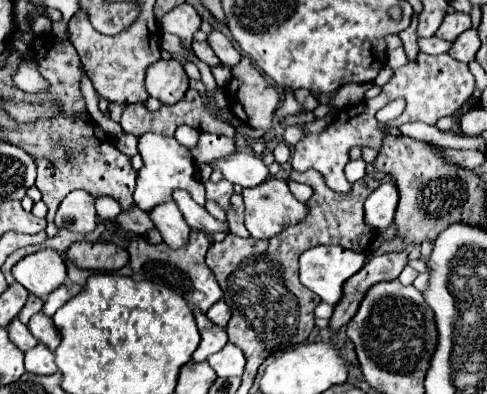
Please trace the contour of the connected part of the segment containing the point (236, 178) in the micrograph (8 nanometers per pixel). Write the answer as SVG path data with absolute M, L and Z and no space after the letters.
M240 150L234 154L228 154L224 158L212 160L210 166L218 168L226 180L230 180L232 184L240 184L242 188L258 186L260 182L264 182L270 176L262 158L248 154L248 152L240 152Z

